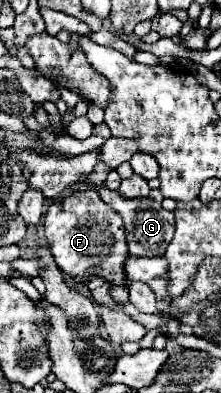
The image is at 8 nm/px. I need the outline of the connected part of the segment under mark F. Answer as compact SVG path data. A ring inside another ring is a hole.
M73 191L71 195L53 201L45 213L43 227L55 263L75 283L87 283L91 277L101 277L111 285L129 285L129 281L125 281L129 249L125 245L121 215L109 209L97 191Z

